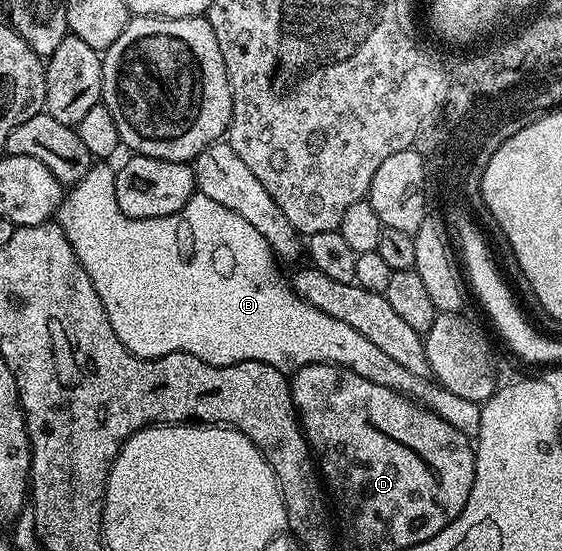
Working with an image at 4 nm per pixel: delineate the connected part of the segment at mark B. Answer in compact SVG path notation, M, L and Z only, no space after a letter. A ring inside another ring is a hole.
M110 165L91 166L90 172L63 194L62 203L58 207L56 222L62 228L64 237L68 237L68 245L72 245L80 265L84 265L96 293L104 305L104 313L108 313L108 321L112 321L112 329L116 329L116 337L120 337L123 345L136 357L159 359L168 353L192 353L192 357L200 357L200 361L208 361L217 367L232 365L240 361L264 361L264 365L272 365L283 373L293 373L304 365L312 365L313 363L335 363L337 367L349 367L360 377L368 377L368 381L376 381L376 385L384 385L408 399L421 403L430 411L435 411L444 421L448 421L453 427L460 429L460 433L464 433L467 437L477 436L480 429L480 413L482 412L479 404L468 401L468 397L456 397L456 393L444 390L441 385L429 378L421 379L408 373L408 369L404 369L404 365L392 361L392 357L384 354L378 346L372 345L372 341L368 341L368 337L364 337L364 333L356 333L356 329L352 329L352 325L344 325L344 321L336 321L336 317L328 317L328 313L320 313L320 309L316 309L311 303L304 302L301 297L294 293L293 286L287 280L285 283L278 276L277 265L279 266L279 264L276 262L274 252L270 250L268 241L264 241L264 237L260 237L260 233L256 233L256 229L252 229L252 225L248 225L248 221L244 221L244 217L240 217L240 213L232 213L232 209L224 209L224 205L212 201L212 197L204 197L195 193L184 205L184 209L171 215L152 217L151 219L129 219L120 209L120 205L116 205L115 168L106 166Z

